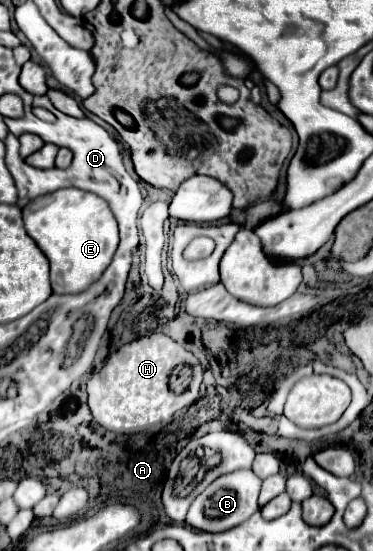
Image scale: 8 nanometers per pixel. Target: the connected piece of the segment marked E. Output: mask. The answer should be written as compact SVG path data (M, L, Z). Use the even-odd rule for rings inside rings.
M77 187L31 199L23 207L23 221L27 233L51 263L51 289L59 295L75 295L93 285L111 263L119 243L117 221L107 201L95 193L79 191Z

